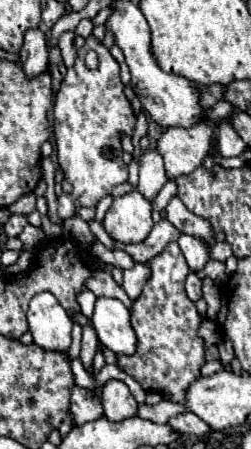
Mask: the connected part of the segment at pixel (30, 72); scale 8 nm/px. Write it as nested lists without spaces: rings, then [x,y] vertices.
[[[40,28],[26,30],[24,46],[20,50],[20,62],[28,78],[36,78],[48,70],[48,44],[46,34]]]

